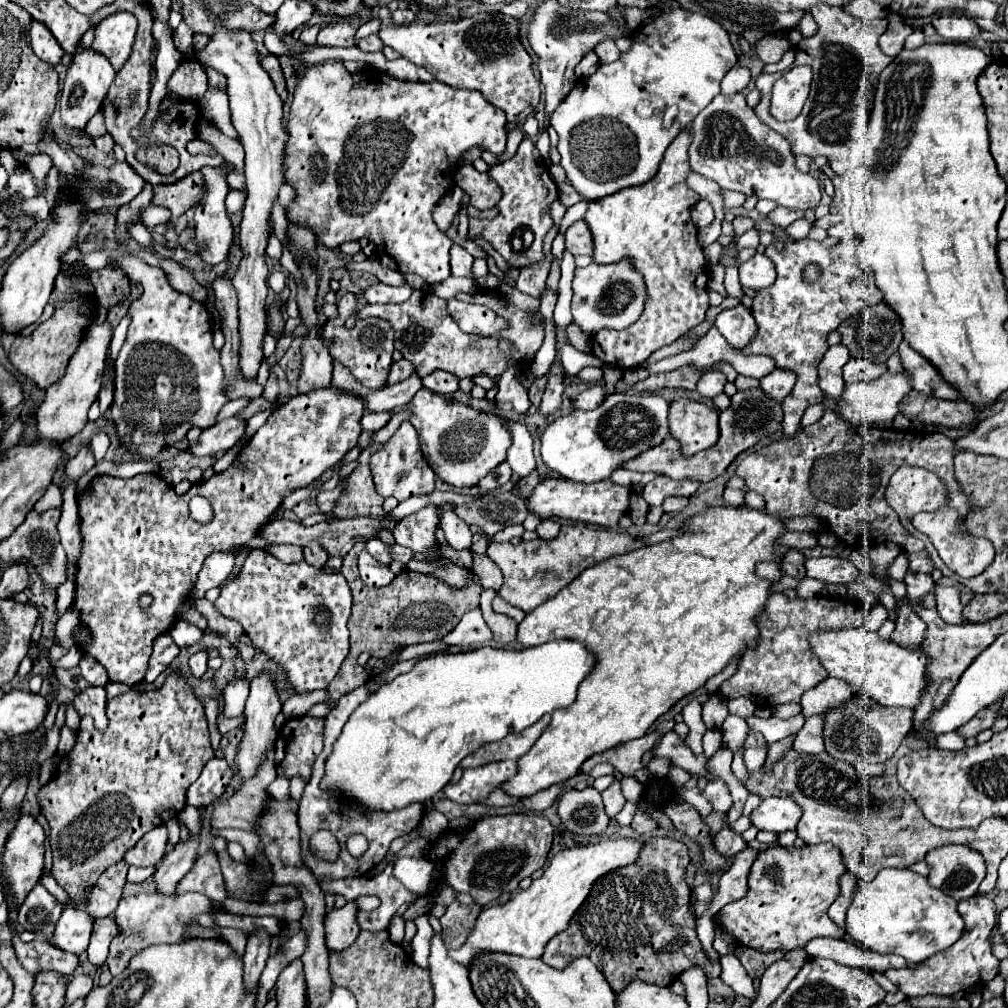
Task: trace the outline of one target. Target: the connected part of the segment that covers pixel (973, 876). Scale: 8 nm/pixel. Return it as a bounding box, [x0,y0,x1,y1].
[925,844,985,902]

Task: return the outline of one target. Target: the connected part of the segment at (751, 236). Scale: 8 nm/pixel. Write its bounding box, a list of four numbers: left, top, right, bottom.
[727,228,759,254]

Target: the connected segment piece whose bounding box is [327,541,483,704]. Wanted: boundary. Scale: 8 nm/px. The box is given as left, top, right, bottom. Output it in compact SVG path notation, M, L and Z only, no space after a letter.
M358 541L349 554L343 558L341 574L347 578L351 592L353 592L353 604L351 616L349 616L351 652L347 660L343 662L337 678L327 686L331 694L329 704L335 704L339 696L351 692L353 688L358 688L369 678L366 670L358 663L355 664L361 652L367 650L371 656L383 658L391 648L399 648L399 646L403 648L409 644L439 640L441 634L445 636L459 624L463 614L479 606L479 594L483 590L483 586L479 584L469 584L467 588L457 590L431 576L411 572L411 570L403 570L401 574L397 574L395 580L387 588L369 588L363 583L357 570L358 552L364 546L364 542Z

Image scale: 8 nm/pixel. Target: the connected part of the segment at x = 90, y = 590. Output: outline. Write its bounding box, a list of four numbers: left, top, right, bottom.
[73,388,363,686]

